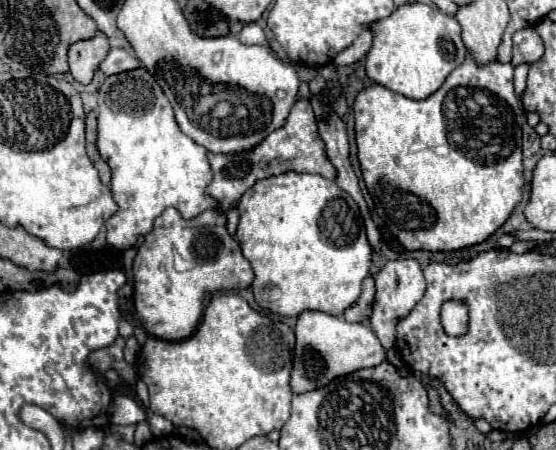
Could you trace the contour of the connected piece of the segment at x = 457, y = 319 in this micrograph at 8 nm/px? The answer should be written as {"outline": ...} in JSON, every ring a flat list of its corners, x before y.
{"outline":[[449,301,441,309,441,321,449,335,463,335,467,331,467,309,461,301]]}

